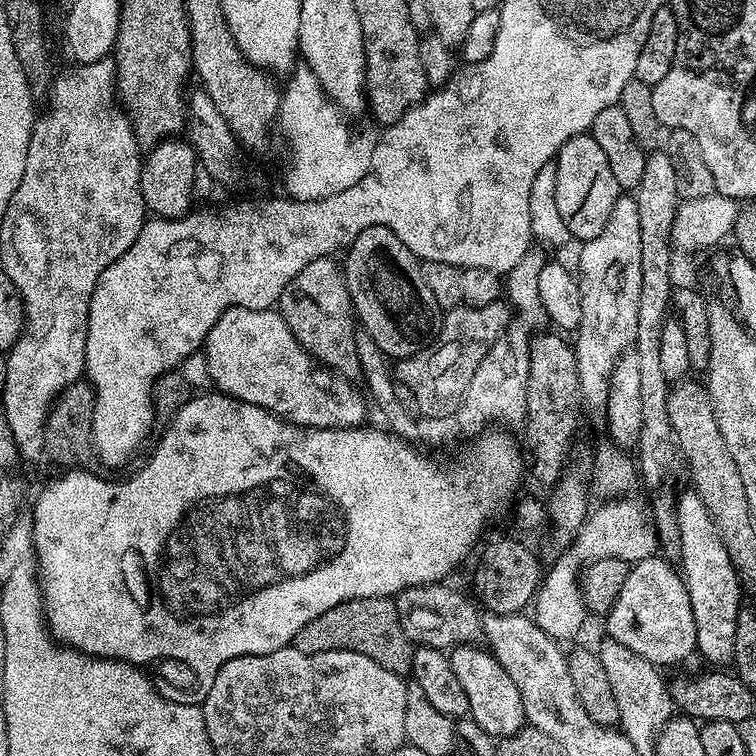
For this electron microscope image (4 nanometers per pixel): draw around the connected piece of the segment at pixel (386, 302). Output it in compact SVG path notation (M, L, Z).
M370 226L354 238L354 242L346 249L345 260L342 260L344 281L348 287L348 297L352 299L352 311L359 322L378 342L378 350L382 350L389 358L403 358L420 352L436 339L436 334L442 319L442 310L438 302L434 302L434 294L426 287L422 279L420 260L412 251L386 226Z

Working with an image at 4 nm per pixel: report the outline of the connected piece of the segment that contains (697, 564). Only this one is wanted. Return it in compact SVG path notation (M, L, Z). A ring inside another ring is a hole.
M685 487L684 493L675 497L681 556L678 561L686 590L693 607L694 625L697 627L696 652L709 660L709 665L724 666L734 654L734 632L738 630L738 614L742 607L740 579L726 554L726 546L718 535L718 526L710 518L710 510L698 498L696 489Z

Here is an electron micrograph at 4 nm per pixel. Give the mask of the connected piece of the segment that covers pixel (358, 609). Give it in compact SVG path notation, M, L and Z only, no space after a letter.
M386 596L354 598L326 610L326 614L318 614L314 622L306 622L306 626L298 630L294 646L302 650L302 654L334 650L366 654L366 658L374 658L378 666L386 666L386 670L403 677L407 677L412 671L414 645L402 630L402 622L398 622L395 599Z

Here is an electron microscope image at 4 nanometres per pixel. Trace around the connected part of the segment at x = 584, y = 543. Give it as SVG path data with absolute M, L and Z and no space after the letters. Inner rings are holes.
M612 498L604 502L601 508L593 507L591 511L589 511L587 518L582 522L580 529L575 532L574 539L567 545L569 548L566 549L549 568L547 565L540 582L540 587L537 588L534 597L534 609L536 608L536 612L534 611L534 619L539 628L542 629L551 640L557 642L572 640L584 628L583 622L580 621L580 612L582 613L580 573L583 565L593 564L602 558L618 558L619 560L635 562L645 560L648 556L657 555L658 537L649 505L645 503L645 501L643 504L640 500L628 499L632 498Z

